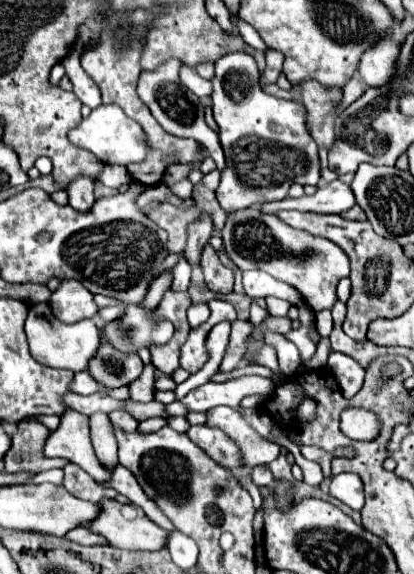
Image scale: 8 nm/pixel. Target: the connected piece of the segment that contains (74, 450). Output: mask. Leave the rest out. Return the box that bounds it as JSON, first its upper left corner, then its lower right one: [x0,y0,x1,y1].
[44,411,110,481]

